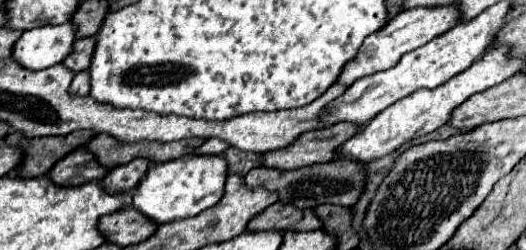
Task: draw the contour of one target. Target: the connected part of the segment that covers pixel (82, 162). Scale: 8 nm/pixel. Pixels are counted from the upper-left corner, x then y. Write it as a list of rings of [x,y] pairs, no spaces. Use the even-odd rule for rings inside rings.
[[[75,149],[73,153],[67,153],[65,159],[57,161],[57,165],[53,165],[49,179],[59,185],[59,187],[77,187],[89,181],[97,181],[101,177],[105,177],[107,169],[95,161],[93,155],[89,155],[89,151],[85,153],[85,149]]]

